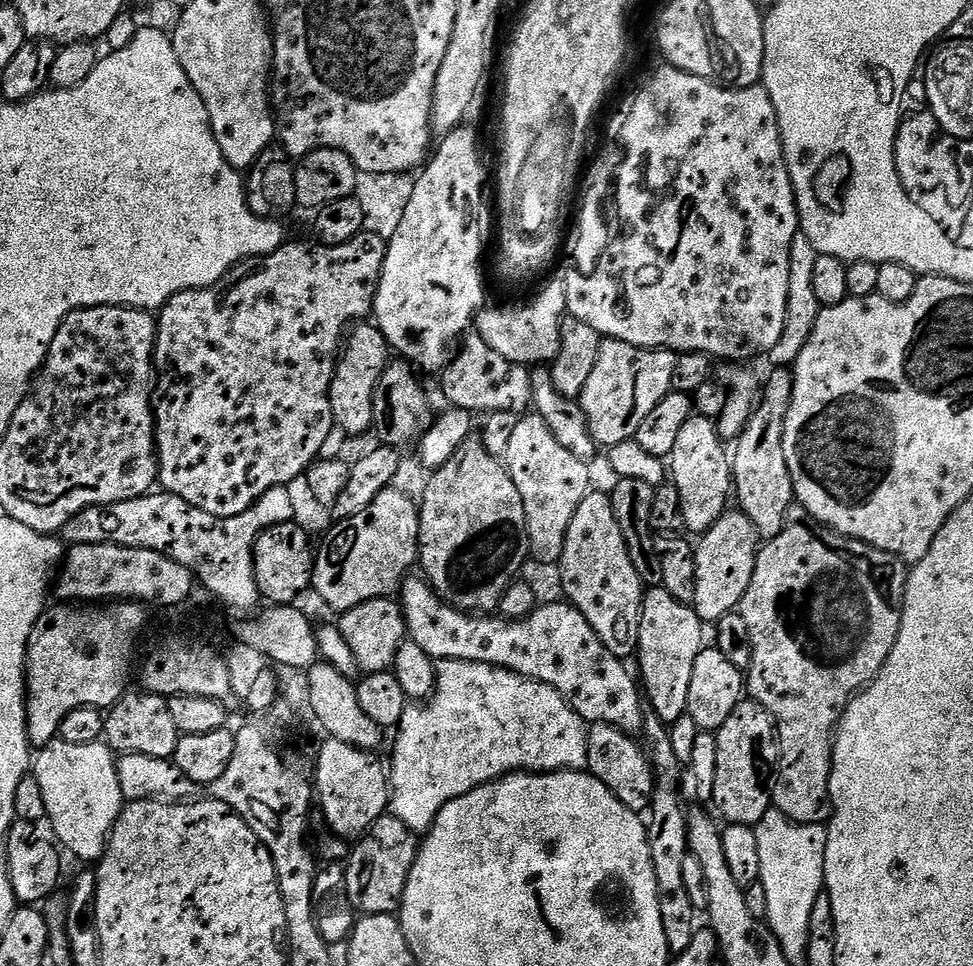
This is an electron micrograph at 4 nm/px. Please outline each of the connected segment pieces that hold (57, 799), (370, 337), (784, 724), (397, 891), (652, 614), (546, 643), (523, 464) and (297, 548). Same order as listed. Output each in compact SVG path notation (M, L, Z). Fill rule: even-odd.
M59 738L39 749L32 761L30 772L36 777L46 801L46 820L52 823L51 835L65 853L73 852L80 860L99 861L108 846L112 827L124 809L126 801L122 786L118 786L116 762L117 757L107 743L73 746Z
M357 323L351 332L347 337L346 347L343 349L344 361L341 364L339 361L335 365L328 397L331 402L333 423L348 434L358 434L368 428L371 429L373 425L372 394L376 391L376 384L380 381L381 374L390 363L390 349L375 323ZM347 344L348 349L346 349Z
M789 523L774 537L767 541L768 544L759 549L756 553L756 565L750 586L746 594L740 599L738 609L740 617L748 624L748 637L752 643L752 661L748 663L746 669L746 692L751 699L763 706L769 716L774 721L774 732L778 737L778 748L780 744L780 768L775 773L770 784L772 794L772 808L782 813L788 820L796 824L815 824L821 819L820 815L825 815L828 799L828 775L832 769L832 742L834 739L834 729L840 723L840 715L848 707L849 700L857 692L868 687L875 680L876 675L883 670L884 663L888 661L888 656L892 653L892 647L896 641L896 635L900 629L900 618L897 609L892 609L892 604L888 601L888 596L880 592L888 584L888 572L884 567L890 563L889 557L884 554L869 554L868 545L859 542L840 542L844 544L827 544L818 533L815 527L807 528L804 524Z
M391 814L379 816L371 828L355 841L352 853L344 864L346 878L346 894L348 901L357 913L365 916L399 913L404 903L406 882L410 878L410 870L416 861L418 851L417 833L411 832L406 822L398 822Z
M652 586L645 591L640 602L640 618L636 625L638 657L640 656L640 676L642 692L651 711L663 724L671 726L678 718L685 716L688 710L688 691L690 674L694 672L694 658L698 658L702 641L700 641L702 622L696 617L695 608L678 602L663 586Z
M413 578L405 579L404 583L401 584L398 589L398 603L399 603L400 607L404 609L404 626L406 629L406 636L407 636L407 639L409 641L411 641L411 643L417 644L418 646L422 646L422 650L426 650L426 654L430 654L430 658L432 660L434 660L434 661L465 660L466 662L492 664L495 667L502 667L508 671L514 671L520 676L528 676L529 678L531 678L531 680L540 680L542 683L550 685L554 690L558 690L558 694L562 694L562 698L566 701L566 703L568 705L570 705L570 707L573 708L573 710L575 710L575 712L577 712L577 714L580 716L581 720L587 722L589 725L609 724L610 726L614 726L615 728L620 728L621 730L623 730L624 732L629 733L629 734L635 733L635 731L634 731L635 728L637 731L637 729L639 729L641 727L641 725L643 725L645 713L643 712L643 709L642 709L642 711L640 710L640 704L641 704L641 708L642 708L642 694L641 694L641 691L638 689L638 684L637 684L637 681L634 679L634 676L633 676L634 681L632 681L632 676L630 673L628 673L627 666L624 665L627 663L625 663L625 661L623 659L621 659L621 657L615 656L615 654L613 654L610 650L606 650L606 646L598 638L598 634L594 634L594 630L591 628L591 626L588 625L584 615L581 614L581 612L578 611L578 609L572 607L571 604L569 604L567 602L561 602L561 603L557 603L557 604L543 604L543 603L541 603L539 606L536 607L536 609L534 609L533 612L531 612L531 614L529 614L529 616L523 617L518 620L507 620L504 618L493 618L491 615L488 615L488 614L469 614L466 612L460 612L459 610L457 610L457 608L452 608L452 607L450 607L450 605L444 603L444 601L441 600L440 597L437 596L436 593L432 591L432 587L430 585L428 585L427 580L425 580L423 578L417 578L417 580L412 580L412 579Z
M529 414L521 417L522 420L513 428L505 461L522 498L524 532L527 543L530 542L530 556L540 562L557 563L574 510L591 491L592 476L585 459L562 447L540 415Z
M289 522L287 524L275 524L274 526L270 526L266 531L264 531L261 536L256 539L256 545L254 546L254 550L252 551L252 558L250 561L250 569L252 568L252 572L256 575L256 584L254 584L255 591L259 592L261 597L269 605L272 606L292 606L297 603L296 599L299 598L300 595L303 594L304 591L309 591L311 582L312 582L312 562L314 559L314 544L311 544L308 541L308 532L304 528L299 528L296 525L296 522Z

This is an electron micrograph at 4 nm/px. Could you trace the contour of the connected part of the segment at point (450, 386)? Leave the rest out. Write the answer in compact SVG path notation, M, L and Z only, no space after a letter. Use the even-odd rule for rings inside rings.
M475 330L469 331L459 341L440 378L440 388L450 400L448 402L451 407L461 408L469 414L477 414L476 412L520 414L525 411L523 408L526 406L528 408L530 404L529 369L522 364L512 364L506 358L502 358L502 354L490 350L490 346L486 346L480 333Z

